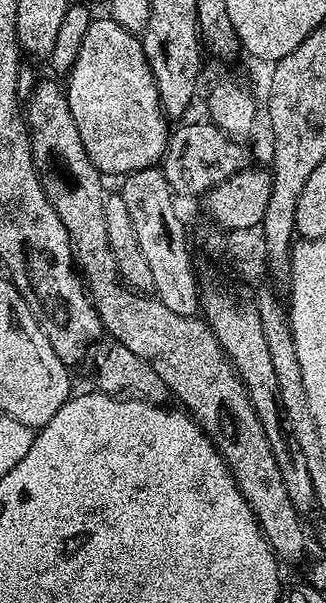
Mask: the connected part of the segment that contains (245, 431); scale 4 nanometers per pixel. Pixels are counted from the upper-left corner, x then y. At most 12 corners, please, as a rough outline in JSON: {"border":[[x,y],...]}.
{"border":[[63,83],[24,106],[44,196],[109,337],[164,380],[283,563],[306,554],[264,426],[201,317],[118,274]]}

